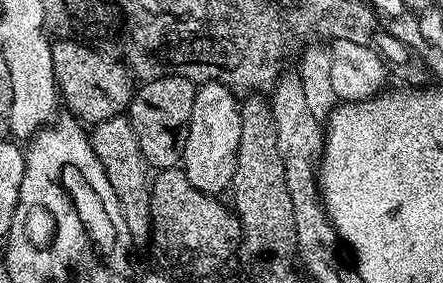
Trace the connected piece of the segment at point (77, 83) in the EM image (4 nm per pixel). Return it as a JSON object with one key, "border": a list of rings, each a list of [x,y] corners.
{"border":[[[57,38],[52,41],[53,45],[53,79],[57,83],[60,95],[63,100],[69,103],[69,108],[74,117],[90,125],[95,125],[100,120],[115,118],[122,115],[128,109],[129,103],[135,91],[135,80],[130,69],[120,59],[112,60],[101,52],[96,52],[96,47],[85,42],[78,42],[72,38]]]}

